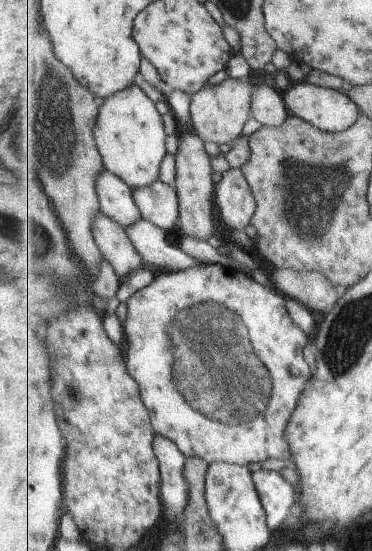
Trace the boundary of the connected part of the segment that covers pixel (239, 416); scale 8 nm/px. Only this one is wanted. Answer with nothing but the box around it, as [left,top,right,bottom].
[124,263,312,467]

